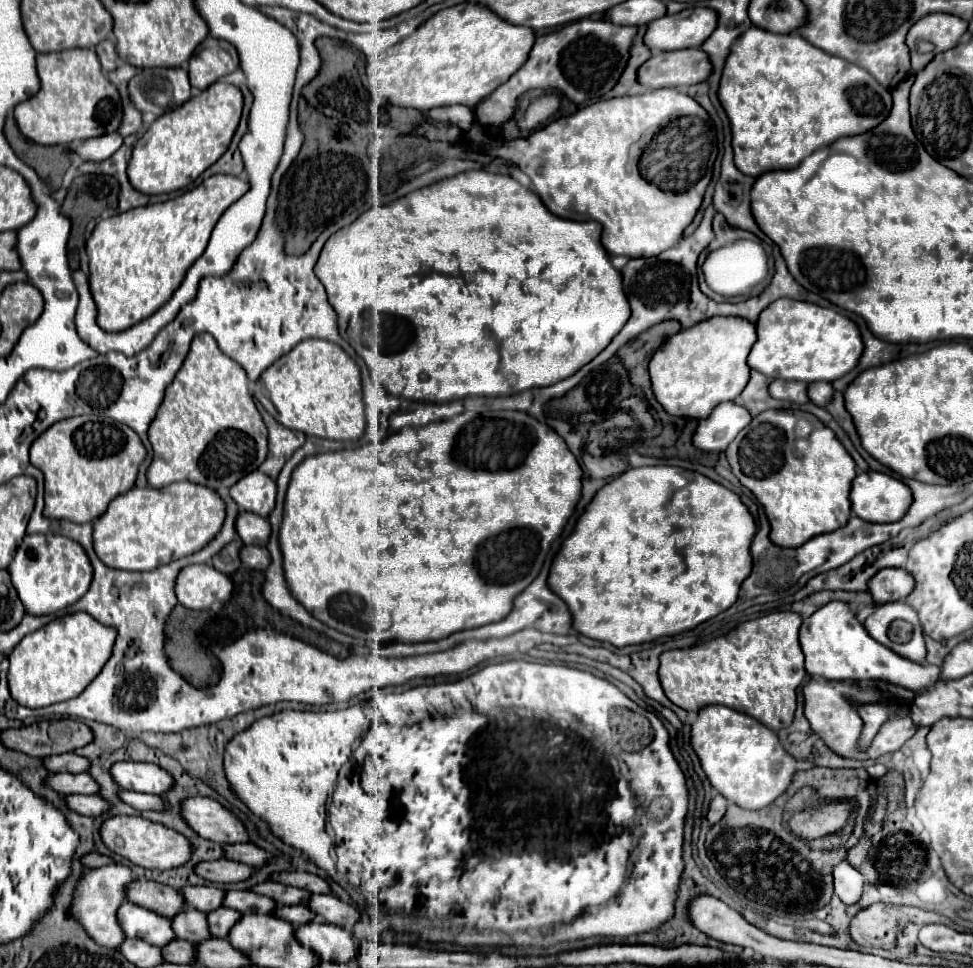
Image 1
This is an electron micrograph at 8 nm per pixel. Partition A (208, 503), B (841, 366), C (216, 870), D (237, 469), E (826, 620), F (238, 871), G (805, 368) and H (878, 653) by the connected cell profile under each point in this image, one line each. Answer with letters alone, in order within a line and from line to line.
A
B G
C F
D
E H

